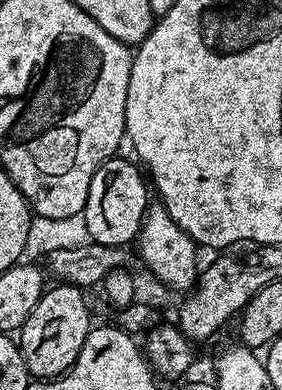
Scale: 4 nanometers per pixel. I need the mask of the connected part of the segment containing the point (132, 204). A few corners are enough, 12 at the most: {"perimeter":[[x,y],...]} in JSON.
{"perimeter":[[115,156],[92,176],[90,241],[126,246],[148,209],[147,179]]}

